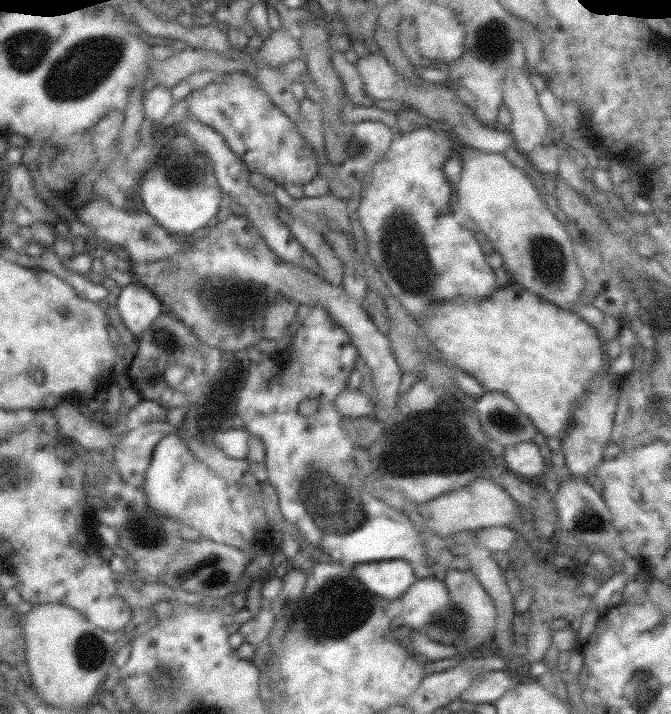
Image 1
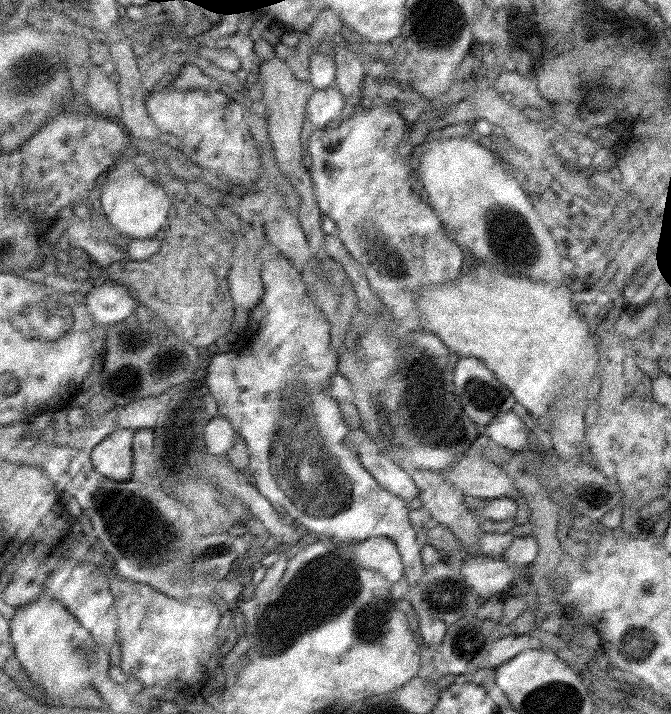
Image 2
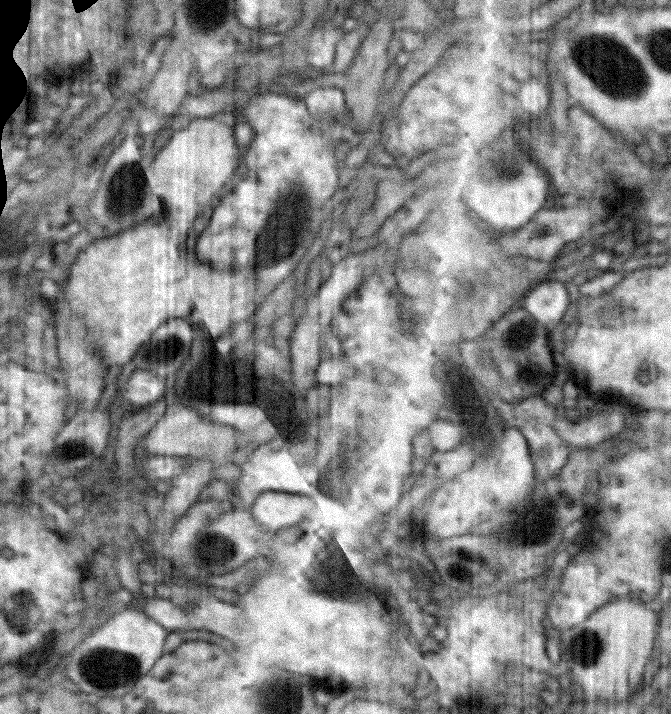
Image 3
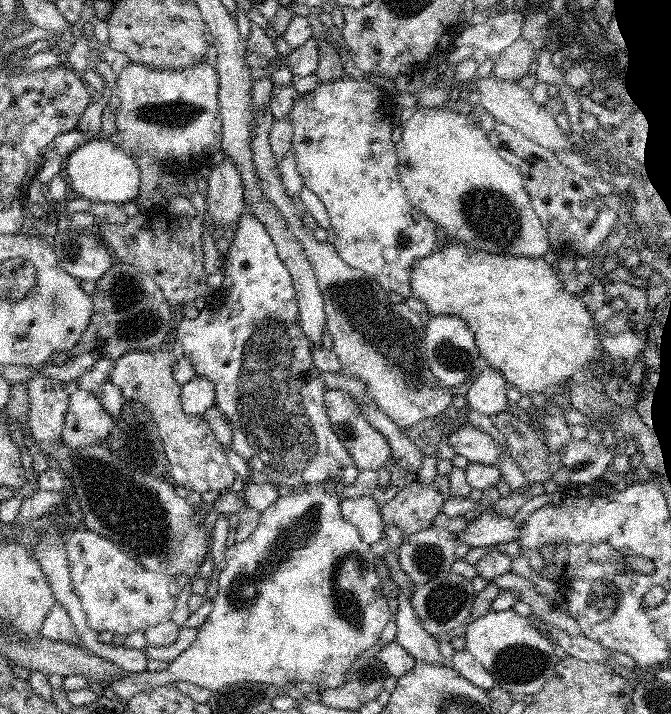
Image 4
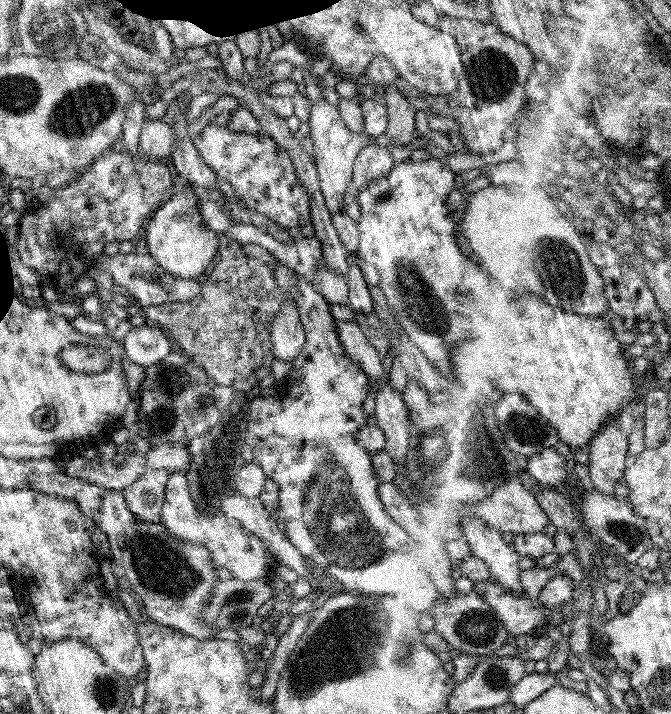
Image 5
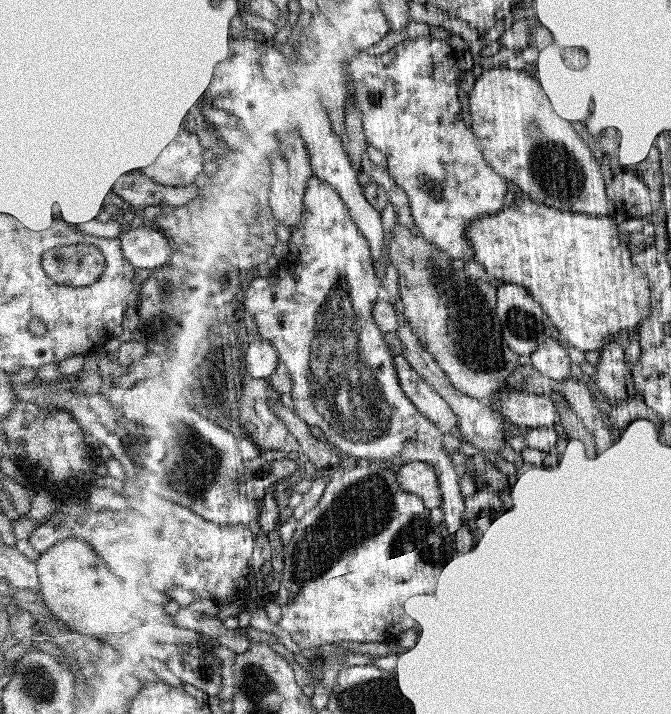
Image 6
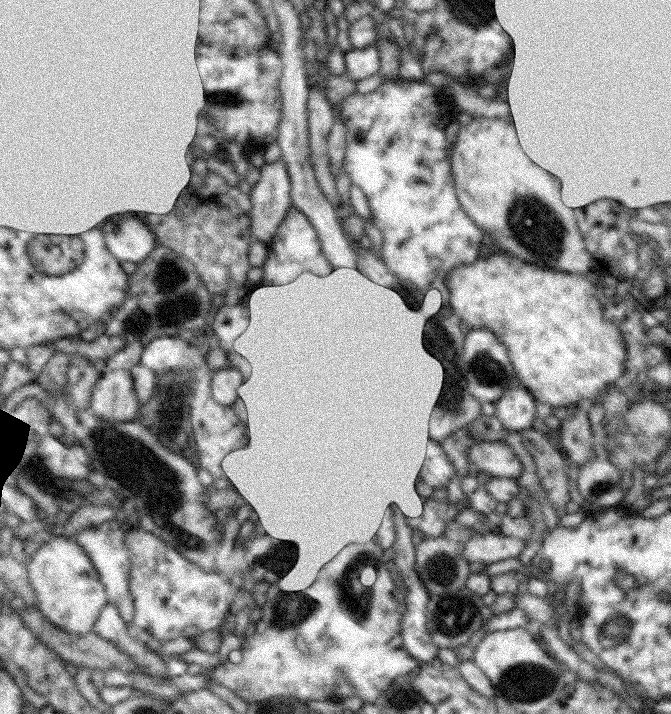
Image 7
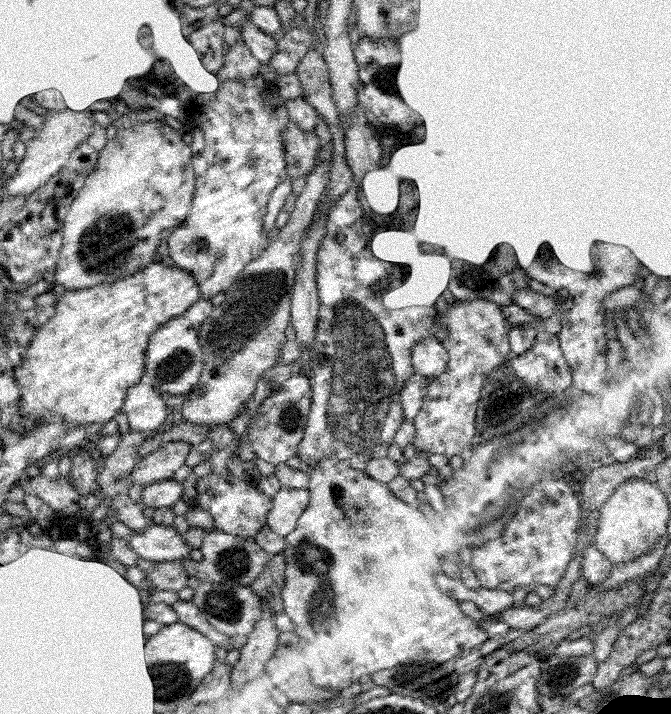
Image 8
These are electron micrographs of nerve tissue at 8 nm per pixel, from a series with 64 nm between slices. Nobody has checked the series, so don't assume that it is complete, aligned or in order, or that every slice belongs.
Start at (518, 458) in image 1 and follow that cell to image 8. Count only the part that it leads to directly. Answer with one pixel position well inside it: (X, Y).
(145, 411)

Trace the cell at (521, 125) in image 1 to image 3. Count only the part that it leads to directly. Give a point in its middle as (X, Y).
(165, 90)

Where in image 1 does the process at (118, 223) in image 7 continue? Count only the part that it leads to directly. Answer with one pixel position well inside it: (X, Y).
(139, 311)

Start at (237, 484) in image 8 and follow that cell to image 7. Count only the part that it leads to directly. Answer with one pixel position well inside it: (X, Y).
(432, 519)

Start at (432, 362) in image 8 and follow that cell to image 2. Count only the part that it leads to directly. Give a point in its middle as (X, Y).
(219, 432)

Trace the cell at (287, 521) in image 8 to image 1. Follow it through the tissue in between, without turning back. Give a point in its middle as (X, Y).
(388, 580)

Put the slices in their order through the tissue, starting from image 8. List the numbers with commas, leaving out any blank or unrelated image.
8, 4, 7, 6, 2, 5, 3, 1

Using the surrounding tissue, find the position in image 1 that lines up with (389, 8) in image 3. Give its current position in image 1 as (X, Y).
(311, 39)

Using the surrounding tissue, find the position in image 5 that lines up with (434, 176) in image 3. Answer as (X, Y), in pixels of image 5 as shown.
(266, 241)

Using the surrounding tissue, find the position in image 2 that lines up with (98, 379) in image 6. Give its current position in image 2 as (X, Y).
(68, 434)

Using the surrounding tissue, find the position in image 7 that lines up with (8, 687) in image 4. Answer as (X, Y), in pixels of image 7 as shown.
(49, 678)

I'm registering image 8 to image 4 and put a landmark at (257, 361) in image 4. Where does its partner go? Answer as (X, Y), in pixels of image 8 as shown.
(367, 335)

